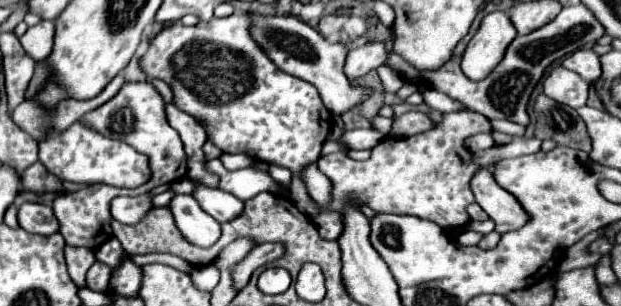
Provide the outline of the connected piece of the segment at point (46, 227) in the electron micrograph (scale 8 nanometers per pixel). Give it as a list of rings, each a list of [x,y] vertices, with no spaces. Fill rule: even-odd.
[[[22,190],[20,200],[24,200],[24,204],[18,210],[20,226],[32,234],[42,234],[42,236],[56,234],[60,230],[60,224],[58,224],[58,218],[54,216],[54,210],[50,206],[54,198],[56,198],[56,194],[36,196],[34,192]]]

